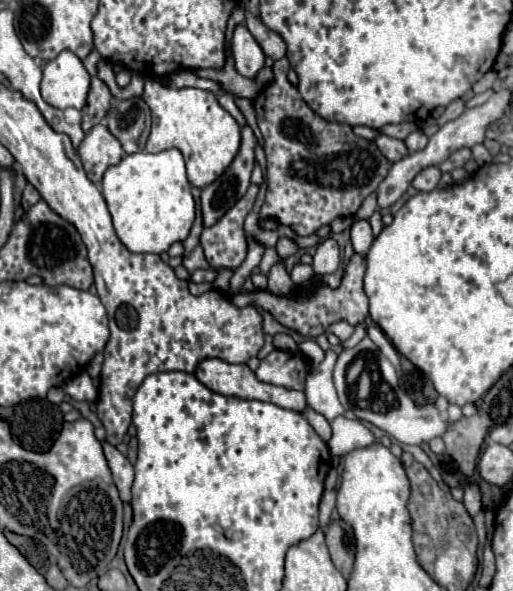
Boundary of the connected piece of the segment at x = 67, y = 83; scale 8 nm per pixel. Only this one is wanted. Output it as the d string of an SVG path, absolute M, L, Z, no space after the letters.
M62 51L56 59L44 65L44 79L40 91L44 93L44 101L48 101L50 105L56 105L58 109L66 109L66 107L82 109L88 89L90 89L90 73L72 51Z

